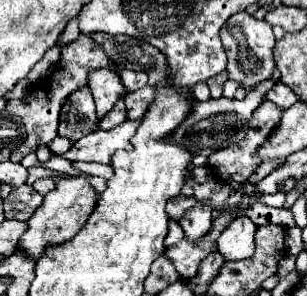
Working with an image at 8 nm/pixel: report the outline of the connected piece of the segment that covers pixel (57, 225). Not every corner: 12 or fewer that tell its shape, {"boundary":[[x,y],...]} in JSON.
{"boundary":[[83,176],[59,180],[19,248],[37,260],[73,238],[95,210]]}

